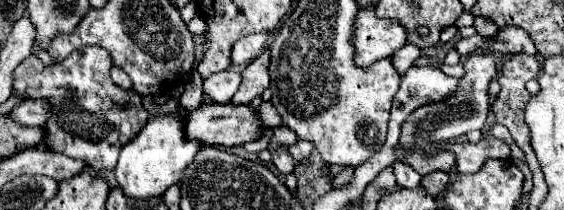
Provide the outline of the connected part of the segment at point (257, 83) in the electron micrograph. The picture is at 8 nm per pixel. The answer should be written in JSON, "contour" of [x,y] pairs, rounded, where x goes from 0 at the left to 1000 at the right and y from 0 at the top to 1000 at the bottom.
{"contour":[[[468,238],[429,333],[429,400],[408,486],[411,505],[443,495],[454,457],[461,457],[475,419],[475,390],[479,390],[475,381],[475,295],[479,295],[479,248]]]}

